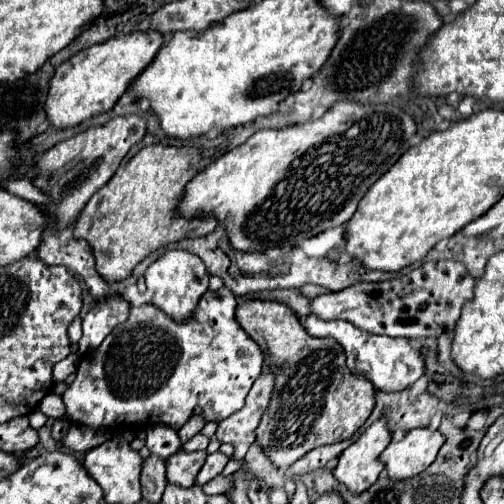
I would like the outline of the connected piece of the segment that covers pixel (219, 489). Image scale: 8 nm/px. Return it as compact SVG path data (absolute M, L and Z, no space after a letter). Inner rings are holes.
M216 476L214 480L206 482L206 484L202 486L202 490L204 490L204 494L208 494L208 496L212 496L212 494L226 494L226 492L232 488L232 484L234 484L232 476Z

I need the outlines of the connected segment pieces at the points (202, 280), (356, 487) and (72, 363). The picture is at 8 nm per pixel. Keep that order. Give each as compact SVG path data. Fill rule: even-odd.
M184 250L164 252L158 260L154 260L148 266L144 278L146 278L148 290L154 292L152 304L156 308L160 308L162 312L166 312L168 316L174 316L176 322L188 320L188 316L192 316L194 308L198 306L198 300L202 298L202 294L208 290L208 272L202 264L202 260Z
M384 420L372 422L362 436L342 452L340 462L334 468L336 480L354 494L368 490L384 468L380 454L390 440L392 434L388 424L384 424Z
M70 354L70 356L66 356L62 362L58 362L52 371L54 382L64 382L72 372L76 372L78 360L80 360L78 354Z

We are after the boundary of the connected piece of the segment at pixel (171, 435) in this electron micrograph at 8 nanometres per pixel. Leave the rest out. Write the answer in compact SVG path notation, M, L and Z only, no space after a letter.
M158 424L146 430L146 446L152 454L160 454L162 458L172 456L176 450L180 450L180 438L178 432L170 426Z

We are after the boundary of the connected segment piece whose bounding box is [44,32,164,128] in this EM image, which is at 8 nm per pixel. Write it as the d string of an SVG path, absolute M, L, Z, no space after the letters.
M160 32L120 34L102 44L84 48L70 60L60 64L56 68L48 100L44 104L50 126L68 128L96 114L108 112L118 102L118 98L130 88L130 84L138 78L138 74L146 68L146 64L154 60L162 44L164 36L160 36Z

